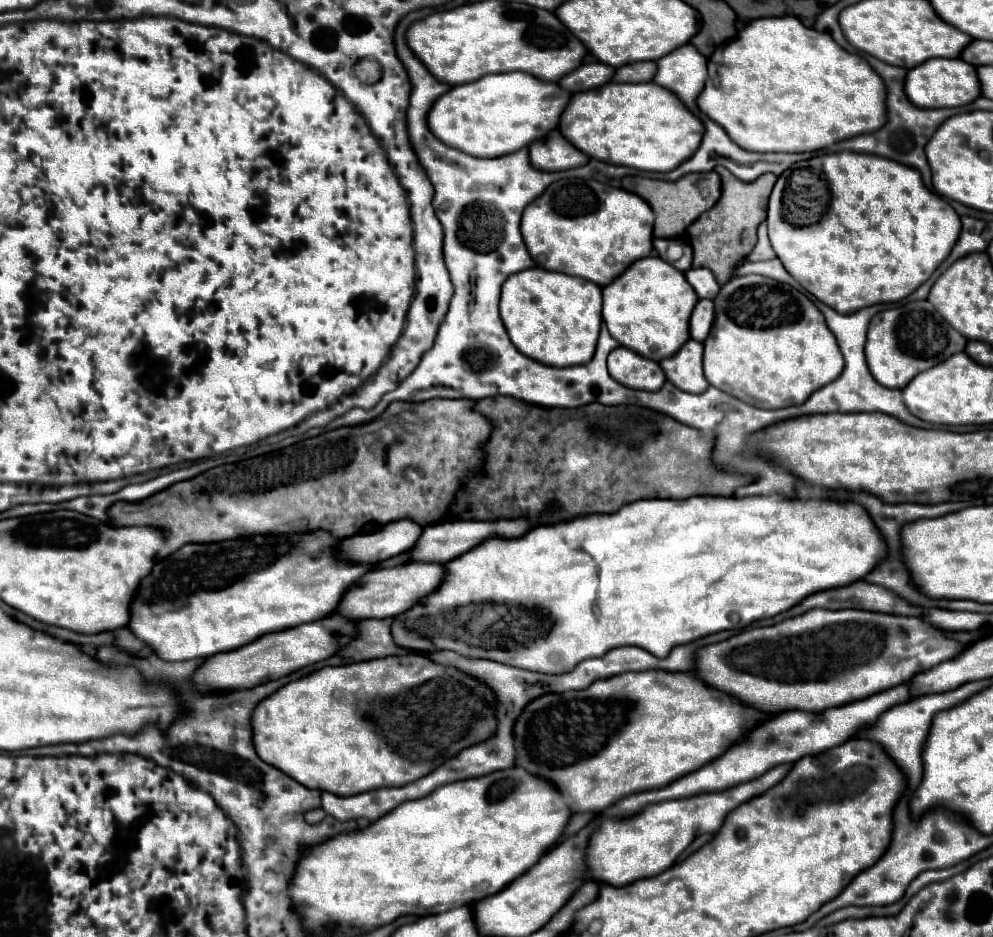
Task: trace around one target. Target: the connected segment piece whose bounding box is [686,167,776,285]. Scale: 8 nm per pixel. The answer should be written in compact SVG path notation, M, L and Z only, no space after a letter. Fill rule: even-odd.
M716 167L716 171L722 177L722 197L706 215L702 215L698 221L694 221L694 225L690 225L686 237L694 249L692 267L708 267L714 273L716 281L724 285L736 269L738 261L748 257L748 253L756 245L756 229L766 219L768 197L774 187L776 175L766 173L752 183L744 183L738 177L730 175L726 167Z

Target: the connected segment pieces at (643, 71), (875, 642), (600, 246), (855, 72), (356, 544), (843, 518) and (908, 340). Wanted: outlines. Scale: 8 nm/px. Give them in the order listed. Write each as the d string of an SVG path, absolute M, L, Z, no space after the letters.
M640 61L640 63L630 63L622 65L614 71L612 81L614 83L644 83L652 81L656 73L656 63L654 61Z
M814 609L794 619L786 619L772 627L742 631L728 641L708 645L698 651L696 671L716 689L734 693L742 703L754 705L768 713L782 711L820 711L840 707L862 697L870 697L882 689L910 681L914 675L936 667L938 663L960 655L966 647L946 635L944 629L922 617L900 617L886 613L870 613L860 609L824 611Z
M560 179L552 183L540 197L536 197L524 209L520 225L526 247L538 267L570 273L594 281L600 287L610 285L610 281L614 281L622 271L626 271L636 259L654 253L652 227L654 227L654 213L642 197L622 189L614 189L594 179Z
M768 17L750 21L734 39L716 47L708 59L708 81L696 105L746 151L802 153L880 129L886 123L884 95L880 75L862 57L844 51L830 35L804 27L796 17Z
M400 519L382 525L372 533L344 539L338 557L346 557L354 563L380 563L414 547L420 535L422 525L412 519Z
M752 495L752 497L688 497L682 501L654 501L642 499L630 505L624 505L620 511L612 515L586 515L576 517L572 521L562 521L556 525L538 525L530 533L520 539L488 539L470 553L450 561L446 565L448 575L444 583L438 587L434 595L422 599L410 611L398 615L392 623L394 641L410 651L434 653L436 649L452 649L456 653L464 653L466 657L486 657L492 661L502 661L506 665L518 665L520 669L534 669L540 673L566 673L574 669L580 661L590 657L602 657L610 649L618 645L638 645L656 657L666 657L672 647L690 643L694 639L726 631L726 629L744 629L754 621L774 617L782 611L788 611L792 605L798 605L812 593L822 589L846 587L854 581L864 579L880 561L888 557L888 545L884 535L870 519L868 511L854 501L836 501L836 499L820 499L820 501L800 501L786 499L780 495Z
M910 301L896 309L880 311L872 317L868 327L868 341L866 341L866 361L870 373L880 385L890 389L904 389L904 385L896 383L910 383L918 373L946 361L954 353L964 351L968 339L962 337L932 305L930 301Z

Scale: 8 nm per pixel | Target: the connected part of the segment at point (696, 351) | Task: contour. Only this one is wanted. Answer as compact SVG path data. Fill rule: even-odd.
M690 339L686 345L682 345L678 353L662 359L660 365L668 381L682 391L704 393L710 387L710 383L706 381L702 371L702 351L704 351L704 345L700 341Z

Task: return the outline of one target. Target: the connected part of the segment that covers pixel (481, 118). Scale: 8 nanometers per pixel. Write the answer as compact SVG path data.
M518 71L498 73L452 87L436 99L426 121L432 135L448 147L476 157L502 157L556 129L568 101L570 95L556 83L544 83Z

